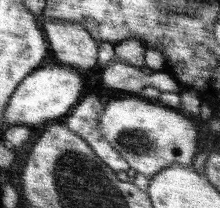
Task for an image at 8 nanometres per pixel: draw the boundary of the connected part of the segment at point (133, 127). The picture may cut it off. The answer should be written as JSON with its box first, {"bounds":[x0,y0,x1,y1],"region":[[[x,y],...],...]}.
{"bounds":[99,95,197,179],"region":[[[135,95],[131,98],[111,100],[99,117],[99,130],[106,141],[138,173],[151,179],[155,174],[173,164],[192,167],[197,155],[197,122],[188,119],[179,109],[165,107]]]}

